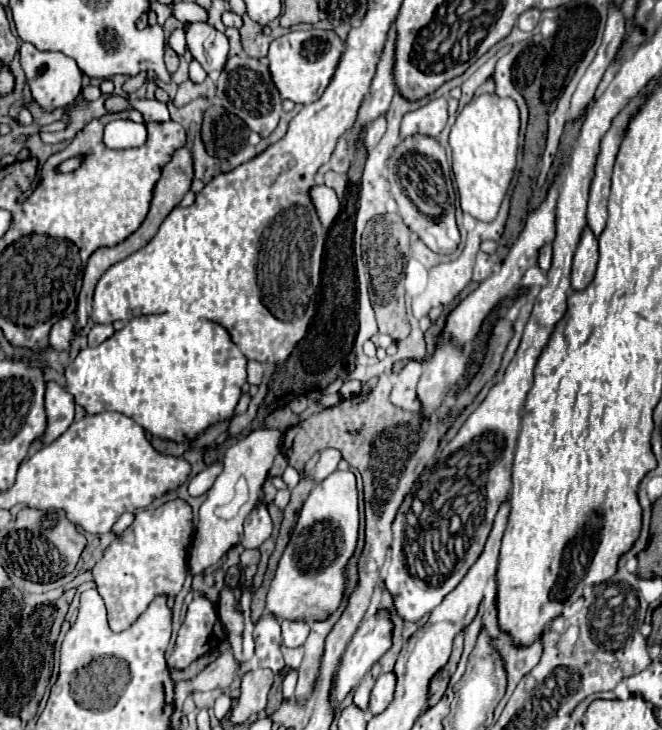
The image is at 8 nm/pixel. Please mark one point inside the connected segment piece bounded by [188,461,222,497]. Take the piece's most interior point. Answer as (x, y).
(199, 484)

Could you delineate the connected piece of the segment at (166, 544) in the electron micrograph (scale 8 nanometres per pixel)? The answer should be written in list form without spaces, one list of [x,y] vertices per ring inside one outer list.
[[[176,497],[156,509],[138,511],[134,523],[122,535],[118,535],[118,539],[112,541],[112,545],[106,549],[104,557],[94,565],[94,581],[106,603],[108,623],[110,623],[112,631],[128,629],[138,619],[138,615],[142,615],[146,611],[148,603],[156,595],[176,595],[182,589],[182,583],[186,577],[188,549],[192,543],[192,531],[194,531],[192,507],[184,499]]]

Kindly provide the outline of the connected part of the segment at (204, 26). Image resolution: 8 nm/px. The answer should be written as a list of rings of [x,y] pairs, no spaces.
[[[190,23],[186,29],[186,43],[192,57],[206,69],[206,73],[220,71],[228,59],[228,39],[208,23]]]

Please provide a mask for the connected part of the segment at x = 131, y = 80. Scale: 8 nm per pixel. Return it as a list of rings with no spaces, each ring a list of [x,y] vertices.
[[[142,71],[140,75],[136,75],[136,77],[128,77],[128,79],[126,79],[126,83],[124,83],[124,91],[130,95],[130,93],[134,93],[136,89],[140,89],[144,83],[146,83],[146,73]]]

